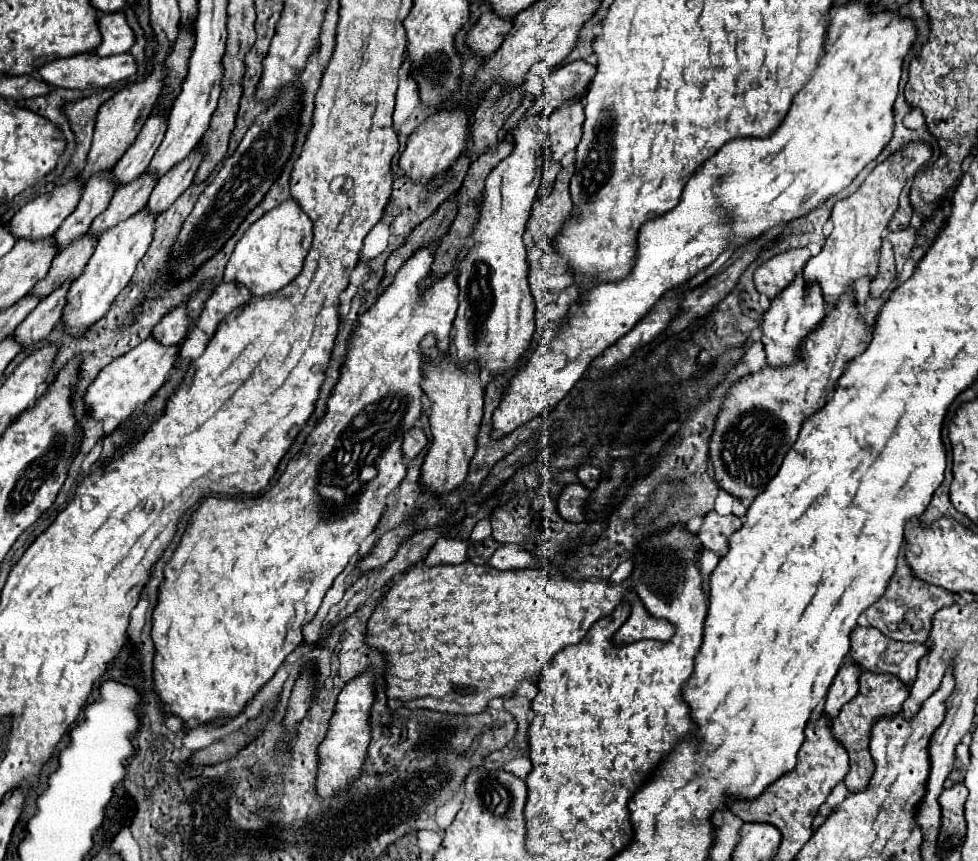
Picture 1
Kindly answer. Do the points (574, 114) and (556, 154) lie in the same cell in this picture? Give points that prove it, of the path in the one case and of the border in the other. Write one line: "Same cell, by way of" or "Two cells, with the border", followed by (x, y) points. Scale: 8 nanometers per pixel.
Same cell, by way of (572, 124), (562, 148)

